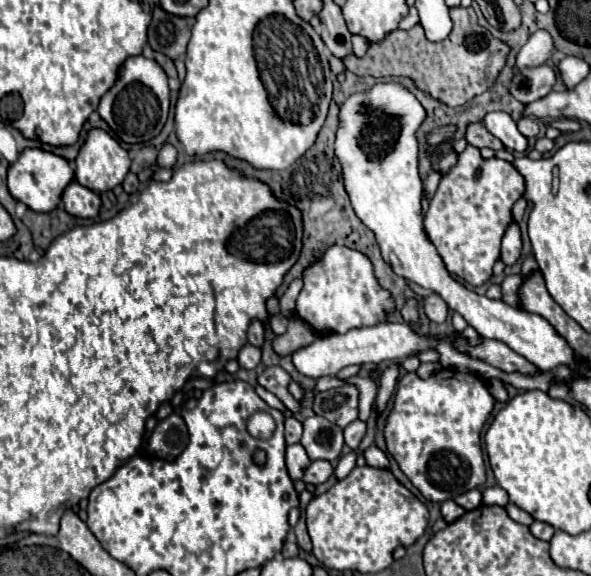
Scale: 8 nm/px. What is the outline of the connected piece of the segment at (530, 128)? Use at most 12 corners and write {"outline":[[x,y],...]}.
{"outline":[[522,117],[518,129],[524,137],[538,137],[538,121]]}

